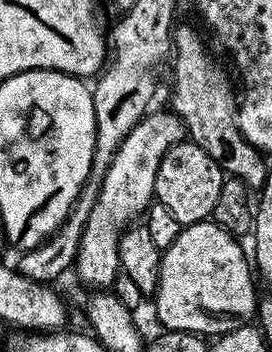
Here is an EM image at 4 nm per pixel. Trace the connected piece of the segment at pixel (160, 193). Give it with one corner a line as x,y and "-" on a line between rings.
182,140
171,147
159,164
159,176
155,176
155,198
181,222
182,227
206,221
212,215
227,175
203,148
194,142

